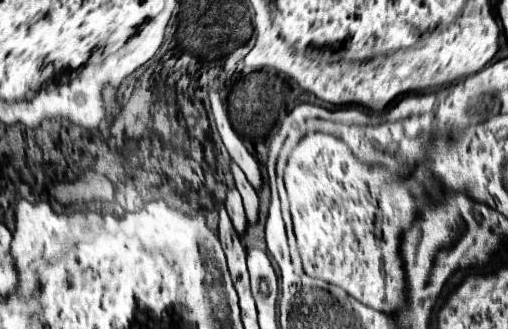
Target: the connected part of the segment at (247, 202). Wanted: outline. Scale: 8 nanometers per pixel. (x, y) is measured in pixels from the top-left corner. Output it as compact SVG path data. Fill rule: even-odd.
M231 163L231 173L235 177L235 187L239 189L239 193L243 197L243 205L245 205L247 219L249 219L249 223L255 223L257 217L259 217L259 199L257 199L257 193L251 187L251 183L247 181L245 173L237 167L237 163Z

